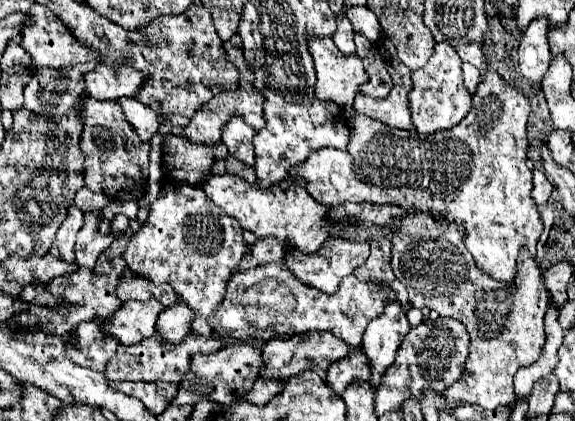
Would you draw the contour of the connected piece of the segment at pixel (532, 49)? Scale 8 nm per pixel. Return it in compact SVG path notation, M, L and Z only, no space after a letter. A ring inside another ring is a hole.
M533 20L523 32L519 46L519 66L525 78L539 84L551 64L551 52L547 44L547 20Z

